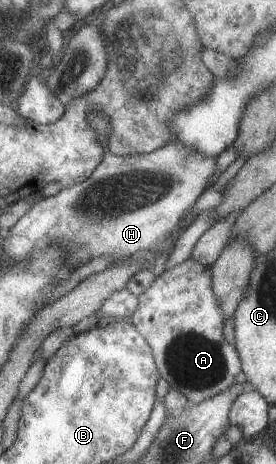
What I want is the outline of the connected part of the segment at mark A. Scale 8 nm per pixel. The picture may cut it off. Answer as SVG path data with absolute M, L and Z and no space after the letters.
M192 257L182 265L165 270L152 287L139 296L140 307L129 321L149 341L161 375L173 390L183 393L190 403L215 398L239 381L244 372L239 351L223 335L226 318L212 287L212 269Z

